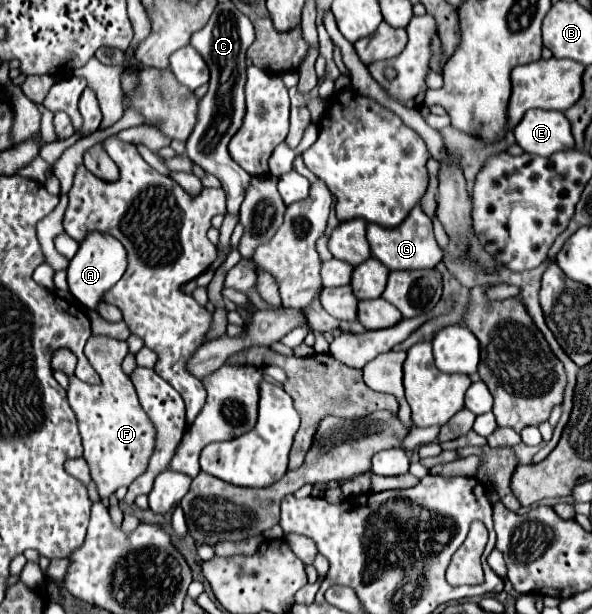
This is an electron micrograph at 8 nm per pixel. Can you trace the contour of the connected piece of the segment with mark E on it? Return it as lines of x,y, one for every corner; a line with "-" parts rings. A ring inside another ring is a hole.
529,110
513,128
517,144
535,156
551,156
559,150
575,148
571,124
563,112

